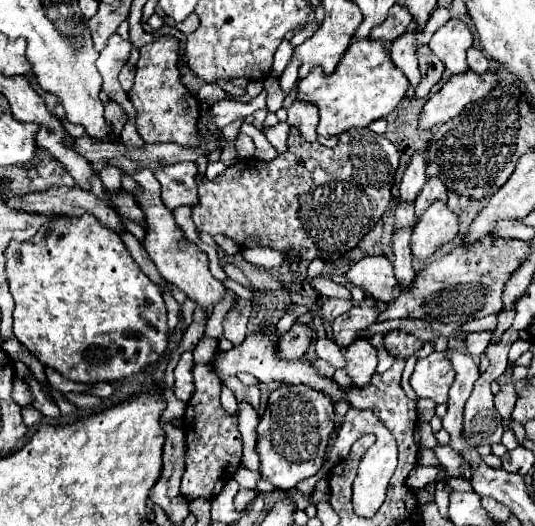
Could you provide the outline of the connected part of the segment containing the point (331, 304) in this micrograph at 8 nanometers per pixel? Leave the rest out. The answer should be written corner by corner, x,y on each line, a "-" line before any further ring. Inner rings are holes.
327,298
321,310
323,310
325,320
333,322
333,318
345,314
345,312
351,310
351,308
353,308
353,302
351,302
349,298

